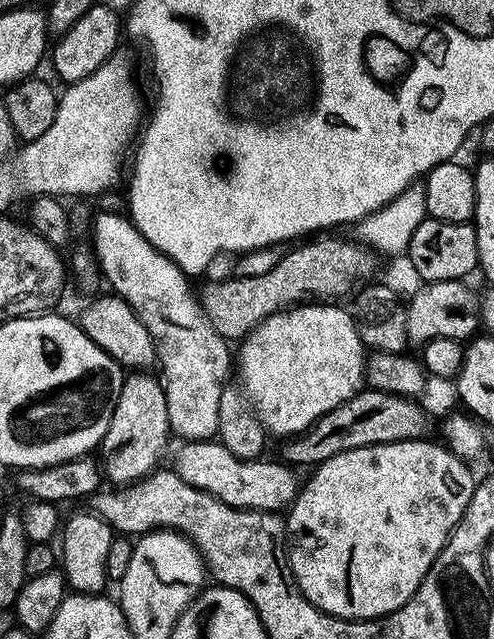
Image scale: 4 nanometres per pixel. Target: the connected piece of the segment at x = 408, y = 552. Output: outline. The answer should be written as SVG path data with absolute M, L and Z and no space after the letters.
M426 439L400 440L396 443L378 443L370 447L354 448L339 455L328 457L323 463L313 468L314 476L305 480L304 486L299 490L298 498L294 500L288 511L288 558L294 579L304 593L304 597L313 607L323 611L325 615L335 615L338 619L372 619L379 620L383 615L391 615L396 609L406 605L406 602L418 591L422 578L442 552L462 515L466 512L468 501L472 497L476 486L476 478L465 467L463 460L455 455L449 446L441 447Z

